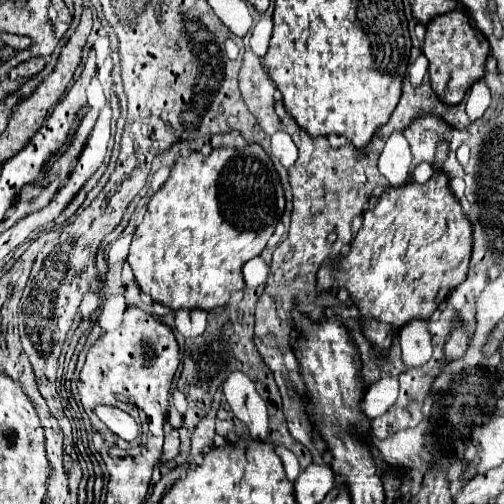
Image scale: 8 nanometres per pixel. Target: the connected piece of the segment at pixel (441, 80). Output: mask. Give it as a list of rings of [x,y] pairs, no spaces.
[[[463,10],[447,12],[439,18],[433,18],[427,24],[425,42],[421,52],[429,60],[429,80],[431,88],[443,104],[459,104],[465,92],[485,76],[485,62],[489,56],[489,42],[487,38],[471,24],[469,16]]]

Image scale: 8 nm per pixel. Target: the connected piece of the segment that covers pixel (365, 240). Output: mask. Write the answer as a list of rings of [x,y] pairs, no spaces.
[[[433,174],[427,184],[409,182],[401,188],[387,188],[379,196],[369,200],[369,208],[363,214],[363,226],[349,246],[349,252],[341,260],[331,260],[321,266],[317,274],[317,290],[347,290],[353,306],[359,310],[363,336],[381,354],[387,354],[393,336],[409,320],[429,320],[437,306],[457,288],[469,268],[471,258],[471,224],[465,218],[459,202],[449,190],[449,178],[445,174]]]

